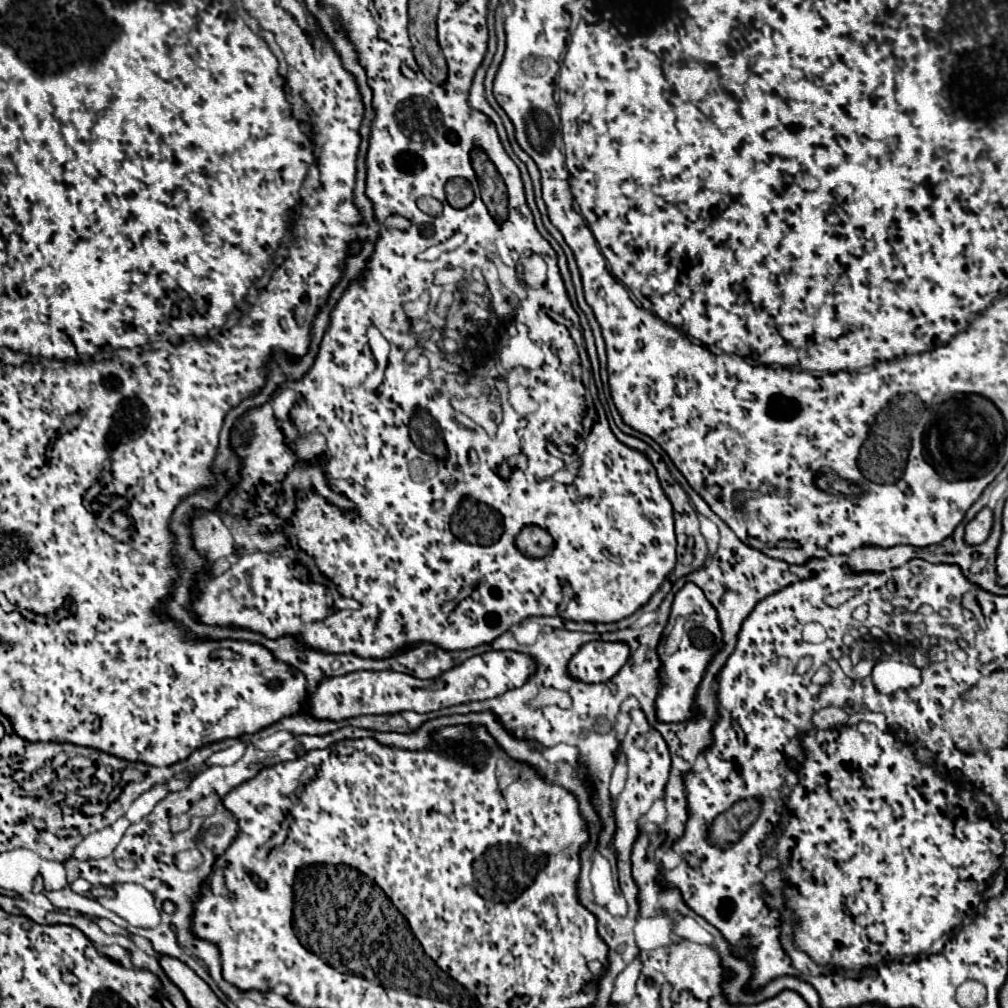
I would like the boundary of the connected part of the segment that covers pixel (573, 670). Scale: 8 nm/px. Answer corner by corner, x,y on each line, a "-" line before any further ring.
593,641
583,645
569,661
567,673
583,683
609,681
627,663
627,645

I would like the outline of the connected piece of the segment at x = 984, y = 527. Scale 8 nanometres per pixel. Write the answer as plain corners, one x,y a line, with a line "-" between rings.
983,507
973,521
965,527
965,541
969,545
979,545
989,537
989,531
993,527
993,511
989,507

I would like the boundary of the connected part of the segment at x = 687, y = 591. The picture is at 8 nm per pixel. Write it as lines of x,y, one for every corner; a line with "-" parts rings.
685,583
683,589
675,595
665,633
675,625
675,621
679,617
685,619
685,633
683,633
679,649
673,655
663,655
663,641
657,647
659,659
661,659
659,671
661,671
663,685
661,685
659,697
655,699
655,711
657,711
657,719
661,723
671,723
671,721
677,723
677,721
693,717
693,699
695,699
697,685
699,685
711,657
723,647
723,639
721,639
723,635
719,629
717,611
713,609
713,605
707,601
703,591
695,583

